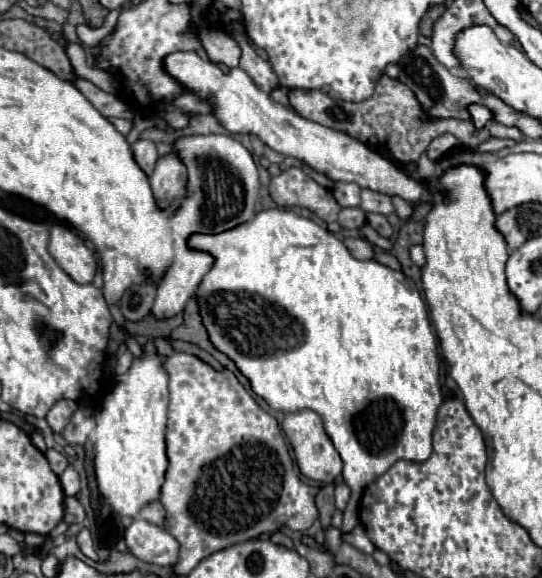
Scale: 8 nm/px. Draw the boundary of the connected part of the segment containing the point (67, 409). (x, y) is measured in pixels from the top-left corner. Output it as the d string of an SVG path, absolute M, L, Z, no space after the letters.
M58 400L52 408L50 408L50 412L46 414L46 422L50 424L50 428L54 430L54 432L62 432L62 428L68 424L68 420L70 420L70 416L74 414L74 410L78 408L78 402L74 402L74 400Z

